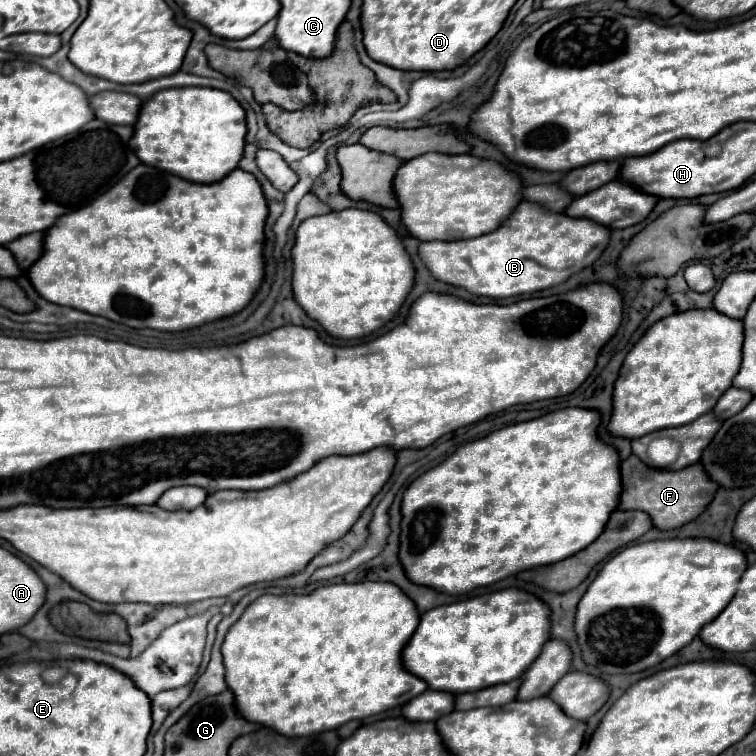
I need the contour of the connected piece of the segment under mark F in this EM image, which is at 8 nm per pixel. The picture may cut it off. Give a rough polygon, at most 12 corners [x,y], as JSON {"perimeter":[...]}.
{"perimeter":[[622,461],[620,509],[674,529],[706,511],[720,485],[702,463]]}

